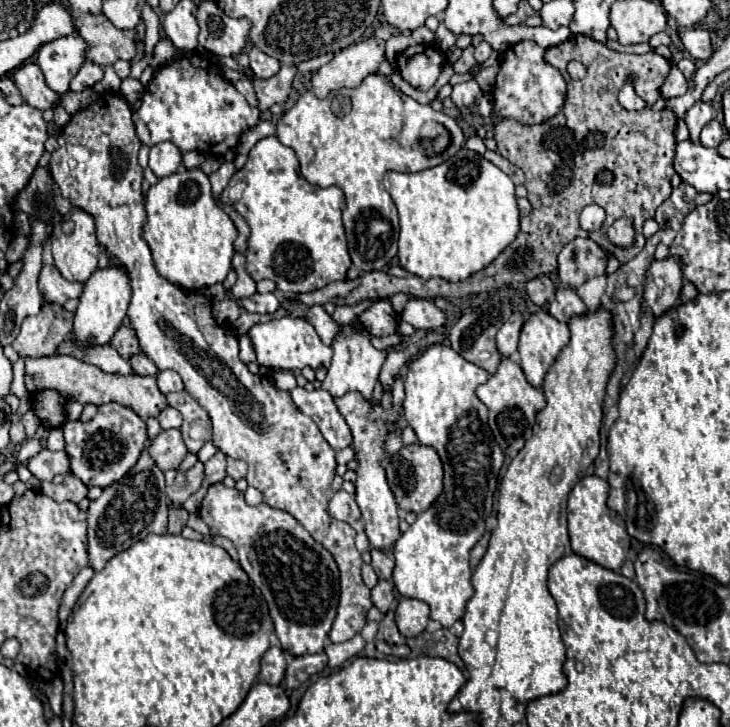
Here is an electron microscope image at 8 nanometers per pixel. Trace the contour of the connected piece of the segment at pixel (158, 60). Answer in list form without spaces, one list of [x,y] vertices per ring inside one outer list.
[[[163,38],[163,40],[159,40],[157,42],[157,46],[155,46],[155,56],[149,60],[149,58],[143,58],[145,62],[147,62],[147,66],[153,66],[153,68],[157,68],[159,64],[167,64],[173,60],[173,56],[177,51],[177,48],[167,40],[167,38]]]

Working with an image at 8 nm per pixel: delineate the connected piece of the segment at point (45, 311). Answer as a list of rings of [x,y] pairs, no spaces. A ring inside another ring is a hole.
[[[47,304],[37,316],[29,316],[23,320],[13,348],[23,358],[51,356],[69,336],[71,324],[73,312],[67,312],[59,304]]]

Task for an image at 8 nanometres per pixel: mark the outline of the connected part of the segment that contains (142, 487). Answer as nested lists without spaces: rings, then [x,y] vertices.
[[[157,418],[147,420],[149,444],[141,452],[137,464],[123,476],[123,480],[105,488],[103,494],[93,500],[87,508],[87,528],[89,528],[89,564],[93,570],[101,570],[111,556],[131,548],[135,542],[143,540],[147,534],[165,534],[167,532],[167,492],[163,470],[157,468],[155,460],[149,454],[149,446],[155,436],[161,432]]]

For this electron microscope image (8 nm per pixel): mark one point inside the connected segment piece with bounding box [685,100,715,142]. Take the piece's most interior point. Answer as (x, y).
(702, 112)

